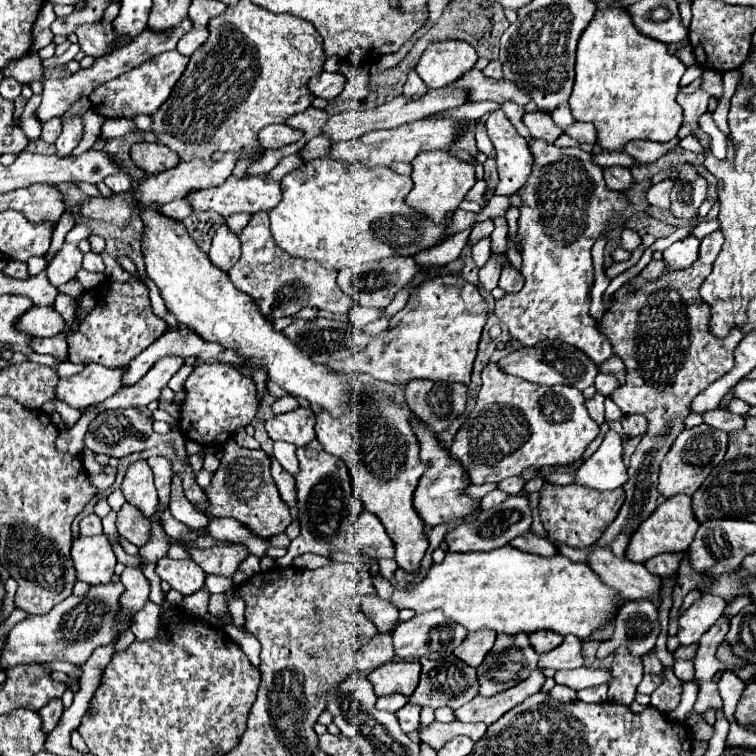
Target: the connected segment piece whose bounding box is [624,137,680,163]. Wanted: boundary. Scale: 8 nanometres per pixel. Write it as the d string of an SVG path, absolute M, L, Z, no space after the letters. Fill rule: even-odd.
M677 137L663 144L647 140L636 140L628 143L624 147L624 151L626 151L635 159L642 161L640 163L652 163L666 154L669 150L674 149L676 146L678 146L679 142L680 140ZM633 144L635 145L634 148L632 148ZM637 148L641 151L637 152ZM633 150L634 153L637 153L637 155L632 153Z

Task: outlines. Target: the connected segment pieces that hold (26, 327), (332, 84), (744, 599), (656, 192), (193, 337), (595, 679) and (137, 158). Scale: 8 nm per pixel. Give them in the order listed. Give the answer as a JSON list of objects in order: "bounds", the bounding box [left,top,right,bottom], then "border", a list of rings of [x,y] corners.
[{"bounds":[21,306,65,336],"border":[[[33,306],[23,318],[21,318],[21,330],[23,332],[33,332],[33,336],[55,336],[63,332],[65,320],[53,310],[53,308],[39,308]]]},{"bounds":[309,72,345,100],"border":[[[323,72],[321,76],[313,76],[313,80],[309,80],[309,90],[315,96],[327,98],[327,100],[337,98],[337,94],[341,94],[343,88],[345,88],[345,76],[341,72],[335,72],[335,74]]]},{"bounds":[724,596,752,620],"border":[[[739,596],[734,601],[727,604],[724,614],[729,616],[729,620],[737,615],[745,606],[752,603],[752,599],[748,596]]]},{"bounds":[647,180,671,208],"border":[[[663,180],[659,184],[653,184],[649,190],[647,190],[647,200],[651,206],[657,206],[657,208],[669,208],[669,190],[671,190],[671,182],[669,180]]]},{"bounds":[125,324,243,386],"border":[[[177,324],[175,328],[169,326],[163,336],[159,336],[145,352],[141,352],[141,356],[129,362],[129,368],[125,372],[125,386],[141,380],[147,374],[147,370],[159,358],[165,358],[165,356],[181,356],[181,358],[195,356],[201,362],[217,360],[227,364],[243,364],[243,360],[237,354],[229,352],[221,344],[207,342],[203,336],[199,336],[185,324]]]},{"bounds":[555,668,611,690],"border":[[[577,668],[577,670],[565,670],[555,674],[555,682],[569,686],[573,690],[581,690],[587,686],[599,686],[611,682],[611,670],[607,668]]]},{"bounds":[129,142,181,174],"border":[[[135,142],[129,150],[131,160],[135,162],[135,166],[139,166],[141,170],[145,170],[147,174],[153,172],[165,172],[173,166],[177,166],[181,160],[179,156],[169,150],[163,144],[149,144],[149,142]]]}]

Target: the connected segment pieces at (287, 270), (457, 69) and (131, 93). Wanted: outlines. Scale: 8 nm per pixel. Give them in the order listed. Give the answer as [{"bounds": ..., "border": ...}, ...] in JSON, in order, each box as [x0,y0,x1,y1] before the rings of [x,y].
[{"bounds":[229,212,355,320],"border":[[[257,212],[251,216],[247,228],[239,234],[241,240],[241,258],[229,270],[229,278],[241,290],[253,296],[261,314],[269,320],[277,320],[283,316],[293,316],[305,306],[315,306],[319,310],[329,312],[349,312],[355,304],[341,292],[337,286],[337,272],[327,270],[321,264],[305,258],[297,258],[281,250],[271,234],[267,212]]]},{"bounds":[417,40,477,88],"border":[[[441,40],[429,42],[419,58],[417,74],[427,88],[441,88],[457,80],[463,72],[473,68],[477,52],[463,40]]]},{"bounds":[89,52,189,118],"border":[[[179,52],[159,54],[159,56],[143,62],[141,66],[125,72],[123,76],[117,76],[115,80],[109,80],[109,82],[101,84],[89,96],[91,98],[91,104],[105,118],[135,118],[139,114],[153,116],[161,108],[161,104],[169,98],[175,82],[183,74],[187,62],[189,62],[189,58],[187,56],[181,56]]]}]

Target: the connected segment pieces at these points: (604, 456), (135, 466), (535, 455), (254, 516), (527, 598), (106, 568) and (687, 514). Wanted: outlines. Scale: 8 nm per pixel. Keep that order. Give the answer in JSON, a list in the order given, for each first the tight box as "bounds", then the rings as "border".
[{"bounds":[573,428,627,490],"border":[[[611,428],[597,452],[573,470],[575,484],[595,490],[611,490],[625,484],[627,466],[621,458],[621,436]]]},{"bounds":[121,460,159,518],"border":[[[137,460],[127,468],[121,490],[127,498],[127,502],[135,504],[137,508],[141,508],[141,512],[145,512],[149,518],[153,518],[159,498],[157,498],[155,486],[153,486],[153,472],[145,460]]]},{"bounds":[451,362,599,484],"border":[[[489,362],[483,370],[483,386],[477,396],[477,404],[473,412],[465,418],[463,426],[453,438],[451,454],[461,460],[463,468],[469,474],[471,484],[495,482],[499,484],[503,478],[517,476],[527,468],[541,468],[547,464],[569,464],[583,456],[585,446],[597,438],[599,426],[591,420],[585,398],[577,388],[569,386],[539,386],[531,384],[523,378],[511,376],[501,370],[497,362]]]},{"bounds":[205,438,291,538],"border":[[[233,438],[223,444],[223,450],[221,464],[213,474],[211,486],[205,490],[211,502],[207,516],[231,516],[261,538],[271,538],[285,532],[291,524],[291,514],[279,496],[275,480],[271,478],[269,456],[263,450],[243,448]]]},{"bounds":[391,546,621,638],"border":[[[513,546],[497,548],[491,552],[447,552],[441,564],[431,564],[427,574],[417,584],[395,586],[391,600],[395,608],[411,608],[415,614],[441,608],[447,620],[461,624],[467,630],[489,628],[503,634],[519,634],[519,632],[537,632],[537,630],[553,630],[561,636],[573,634],[579,638],[587,638],[599,624],[605,624],[611,614],[621,606],[617,600],[617,592],[601,584],[599,576],[587,566],[571,562],[565,556],[543,558],[535,554],[525,554]]]},{"bounds":[71,534,117,586],"border":[[[105,534],[79,536],[71,546],[71,558],[79,580],[93,586],[111,582],[117,558]]]},{"bounds":[627,496,699,562],"border":[[[673,496],[673,498],[667,498],[647,520],[645,524],[641,524],[641,528],[633,534],[633,540],[629,542],[629,548],[627,548],[627,558],[631,562],[647,562],[649,558],[657,556],[657,554],[663,554],[663,552],[685,552],[689,548],[689,544],[693,542],[695,538],[695,532],[699,528],[699,522],[693,514],[693,508],[691,508],[691,498],[689,496]]]}]

